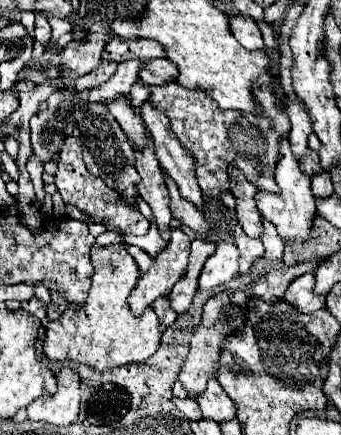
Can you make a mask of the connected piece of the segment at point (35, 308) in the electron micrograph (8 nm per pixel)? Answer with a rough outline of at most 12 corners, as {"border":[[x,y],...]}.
{"border":[[36,296],[22,302],[22,308],[36,318],[46,318],[46,304]]}

